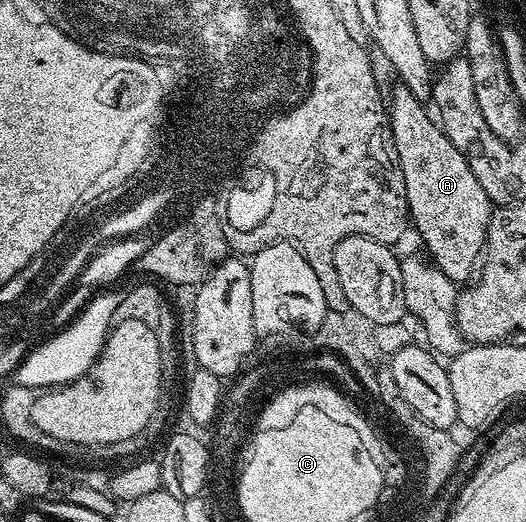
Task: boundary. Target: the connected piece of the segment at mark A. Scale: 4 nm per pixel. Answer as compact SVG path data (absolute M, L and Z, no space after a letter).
M406 87L396 88L395 92L388 96L388 115L398 155L397 162L404 174L406 201L410 207L413 231L415 228L422 235L422 240L430 251L428 256L432 264L450 281L469 281L475 275L484 256L486 231L492 215L490 199L488 194L484 194L484 186L476 182L476 174L472 174L472 166L468 166L464 154L456 150L456 146L452 146L446 133L442 131L441 123L437 119L430 120L429 114L426 113L427 105L416 98L416 94L412 94L412 91Z

